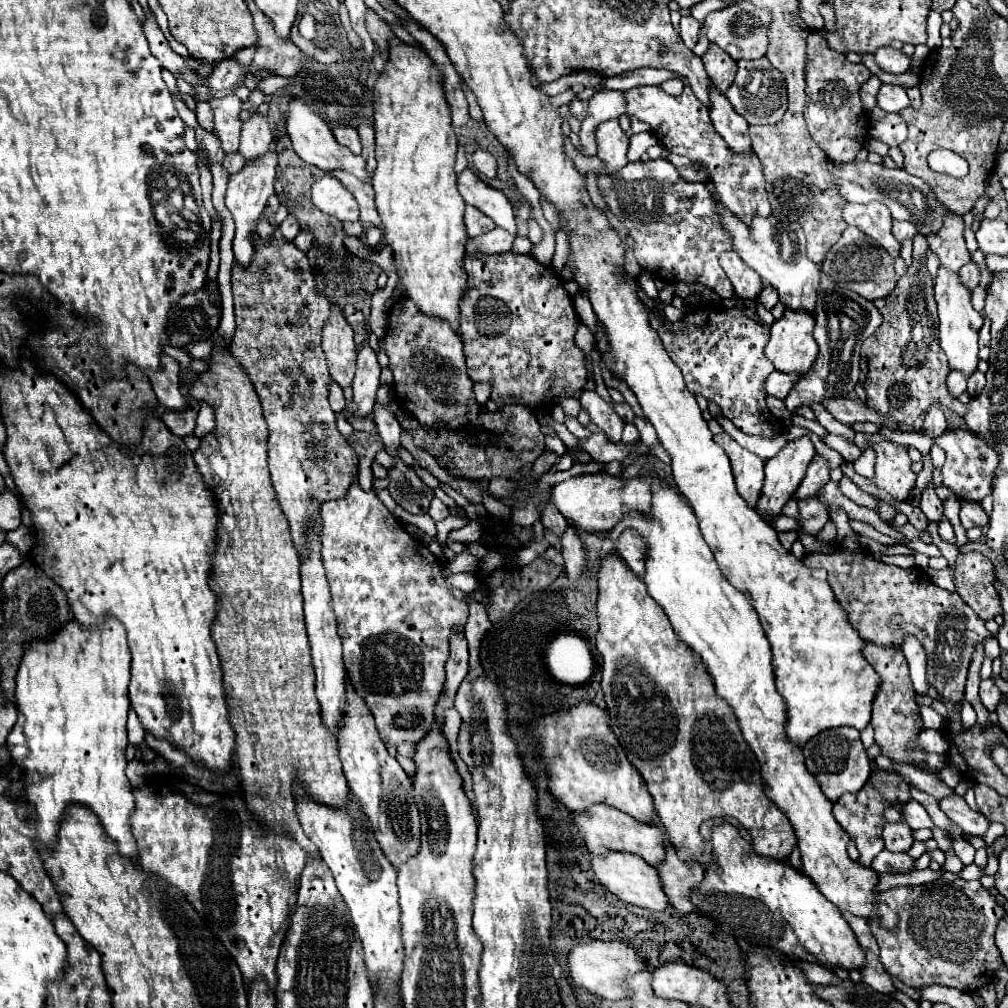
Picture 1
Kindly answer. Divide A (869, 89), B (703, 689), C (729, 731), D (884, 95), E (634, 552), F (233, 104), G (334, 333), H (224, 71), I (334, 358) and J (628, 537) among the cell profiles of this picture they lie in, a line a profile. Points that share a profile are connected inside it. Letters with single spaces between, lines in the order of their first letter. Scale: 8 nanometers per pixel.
A
B C
D
E J
F
G I
H

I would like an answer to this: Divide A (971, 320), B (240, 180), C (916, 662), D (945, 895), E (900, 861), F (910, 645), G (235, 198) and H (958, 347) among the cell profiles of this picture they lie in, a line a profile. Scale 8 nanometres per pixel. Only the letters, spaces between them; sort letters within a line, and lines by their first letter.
A H
B G
C F
D
E

